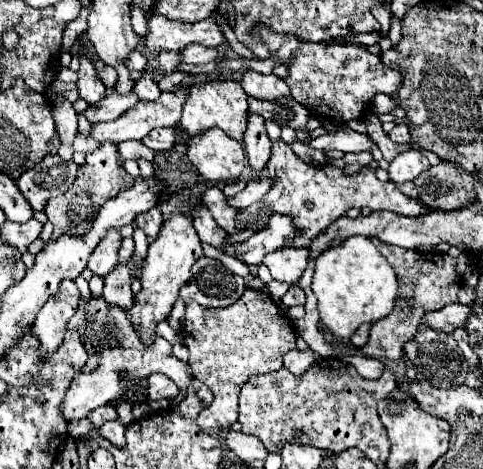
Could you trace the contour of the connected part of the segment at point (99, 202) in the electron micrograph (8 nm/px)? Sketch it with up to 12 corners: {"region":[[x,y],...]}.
{"region":[[105,142],[47,202],[53,236],[83,236],[103,202],[133,186]]}

